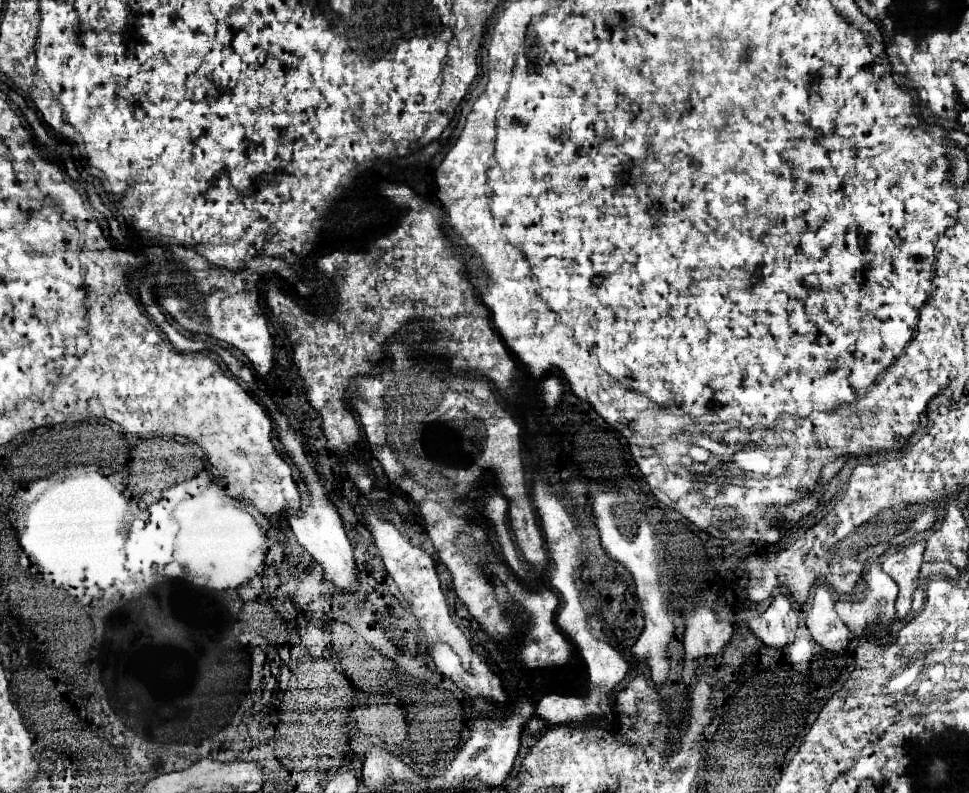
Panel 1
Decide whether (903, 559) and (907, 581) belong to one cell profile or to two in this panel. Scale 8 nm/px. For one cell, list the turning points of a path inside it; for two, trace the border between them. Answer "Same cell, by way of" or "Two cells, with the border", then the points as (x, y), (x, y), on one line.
Same cell, by way of (902, 570)

